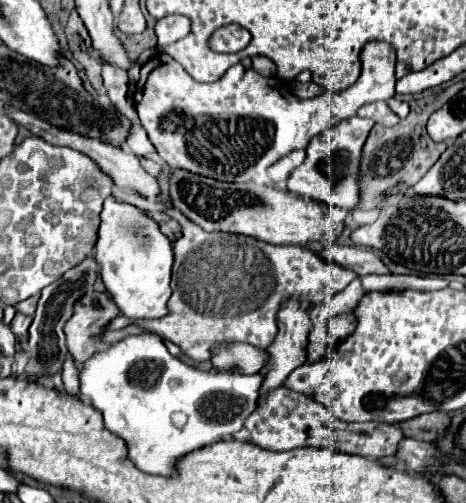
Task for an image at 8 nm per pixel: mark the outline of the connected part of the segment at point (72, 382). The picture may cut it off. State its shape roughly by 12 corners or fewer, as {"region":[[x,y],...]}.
{"region":[[68,355],[63,364],[65,390],[80,397],[79,369]]}

